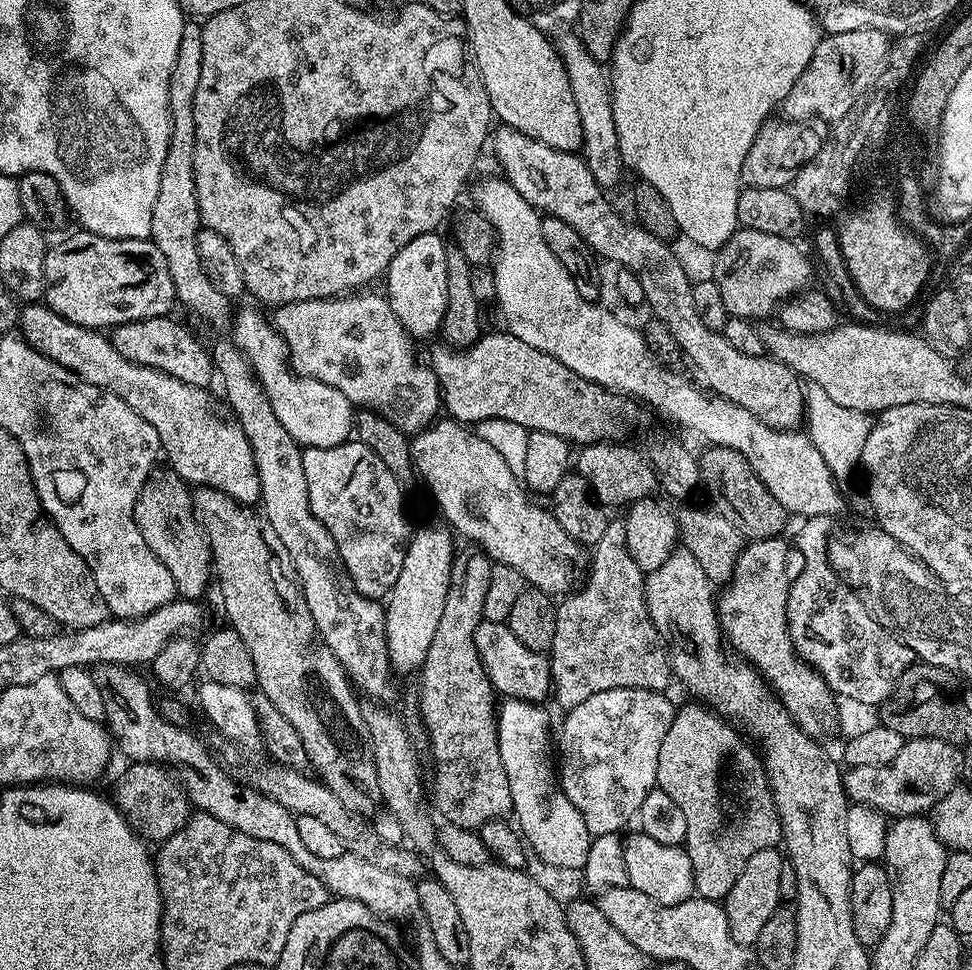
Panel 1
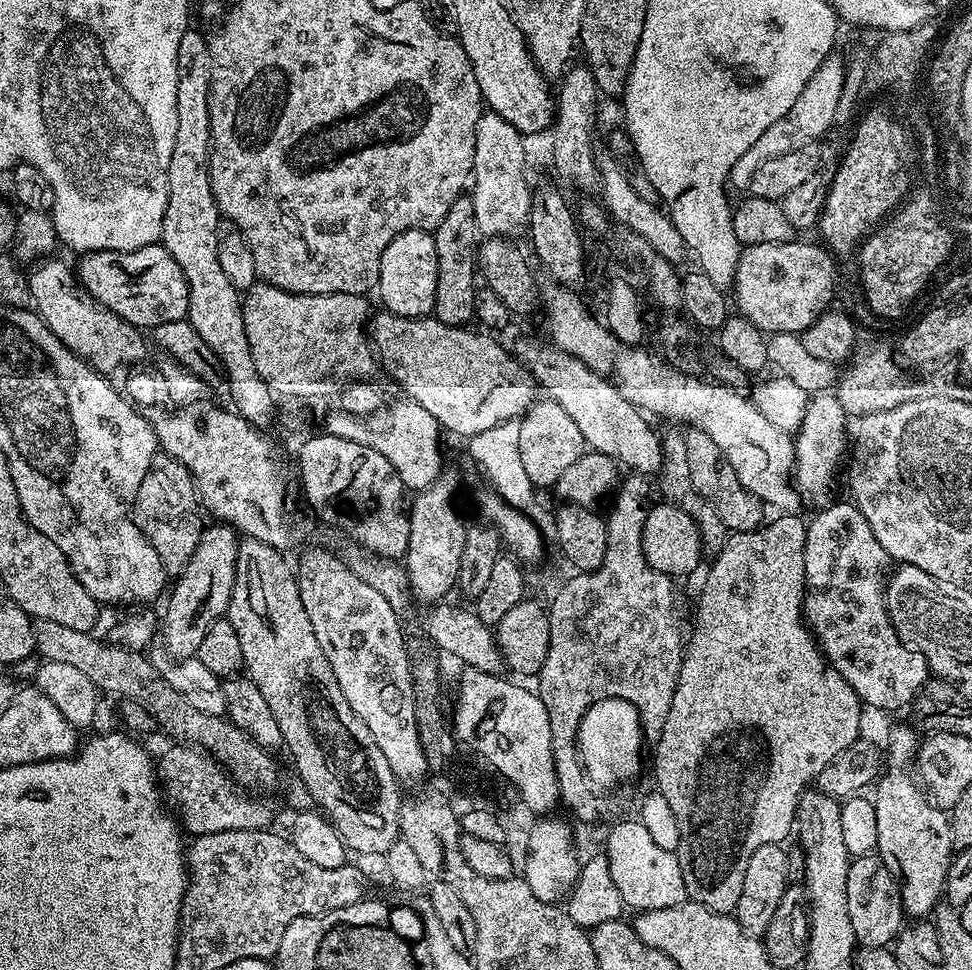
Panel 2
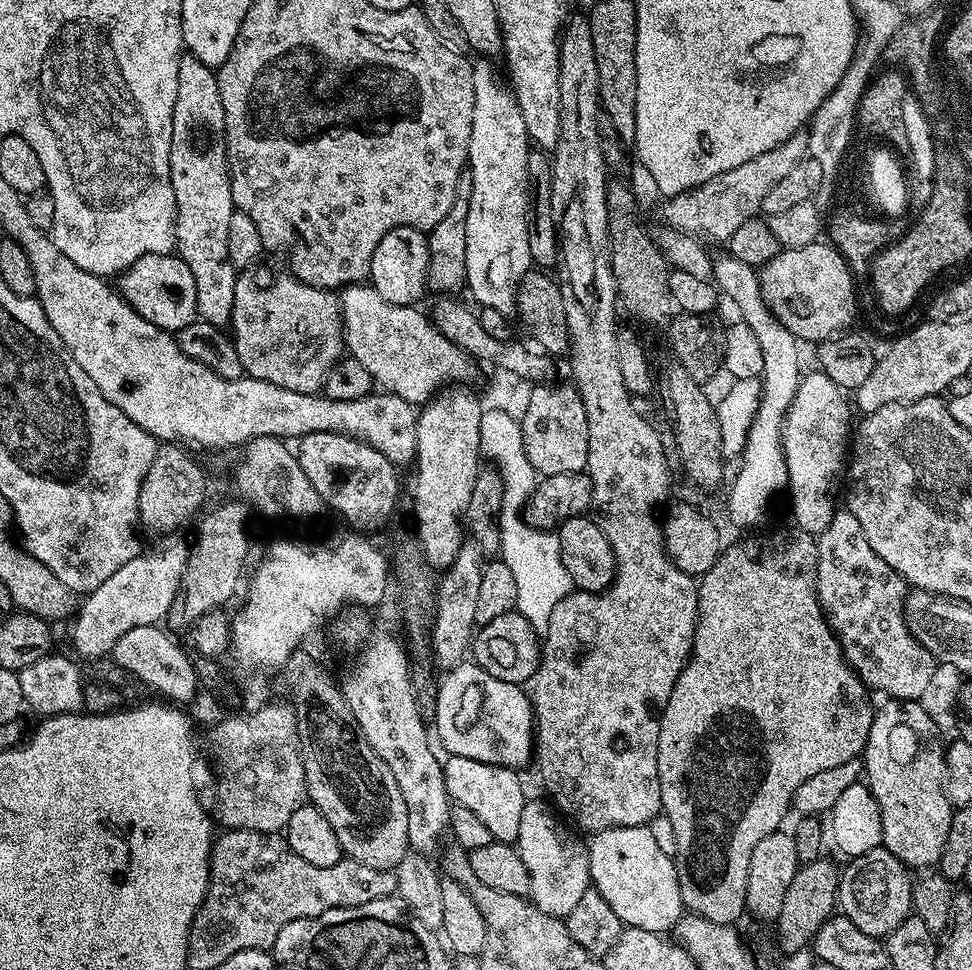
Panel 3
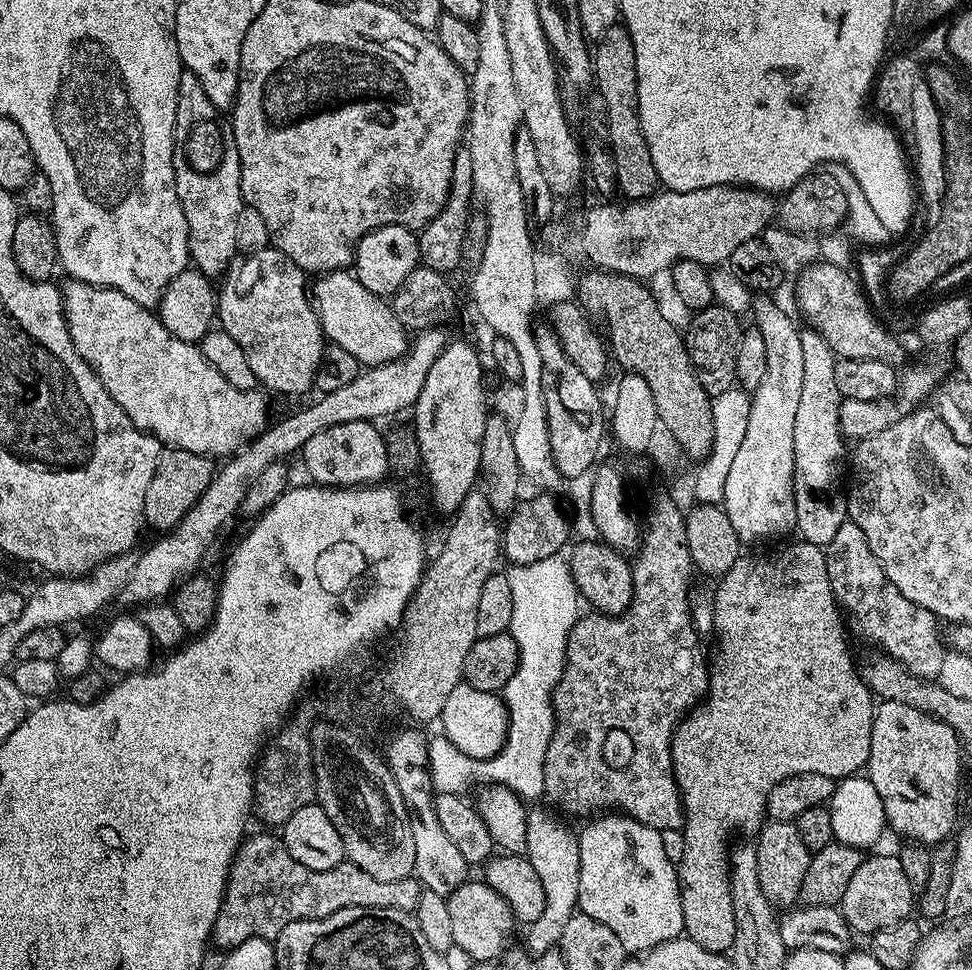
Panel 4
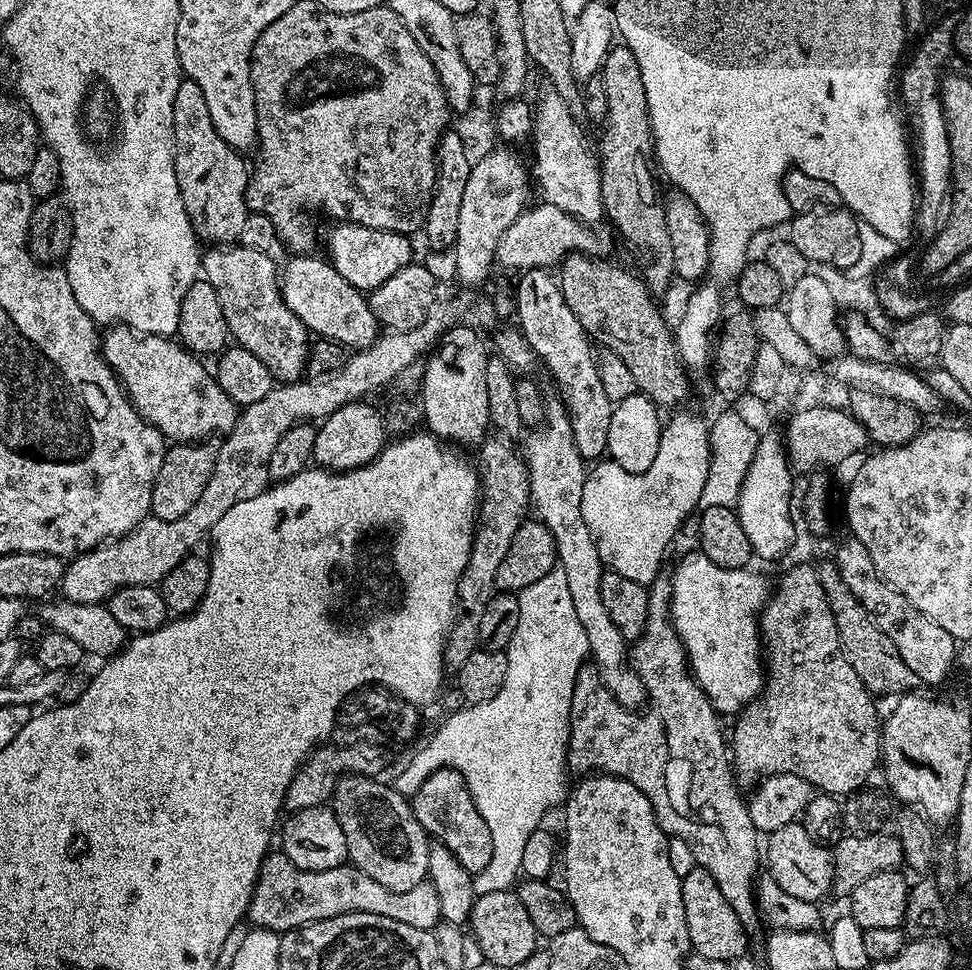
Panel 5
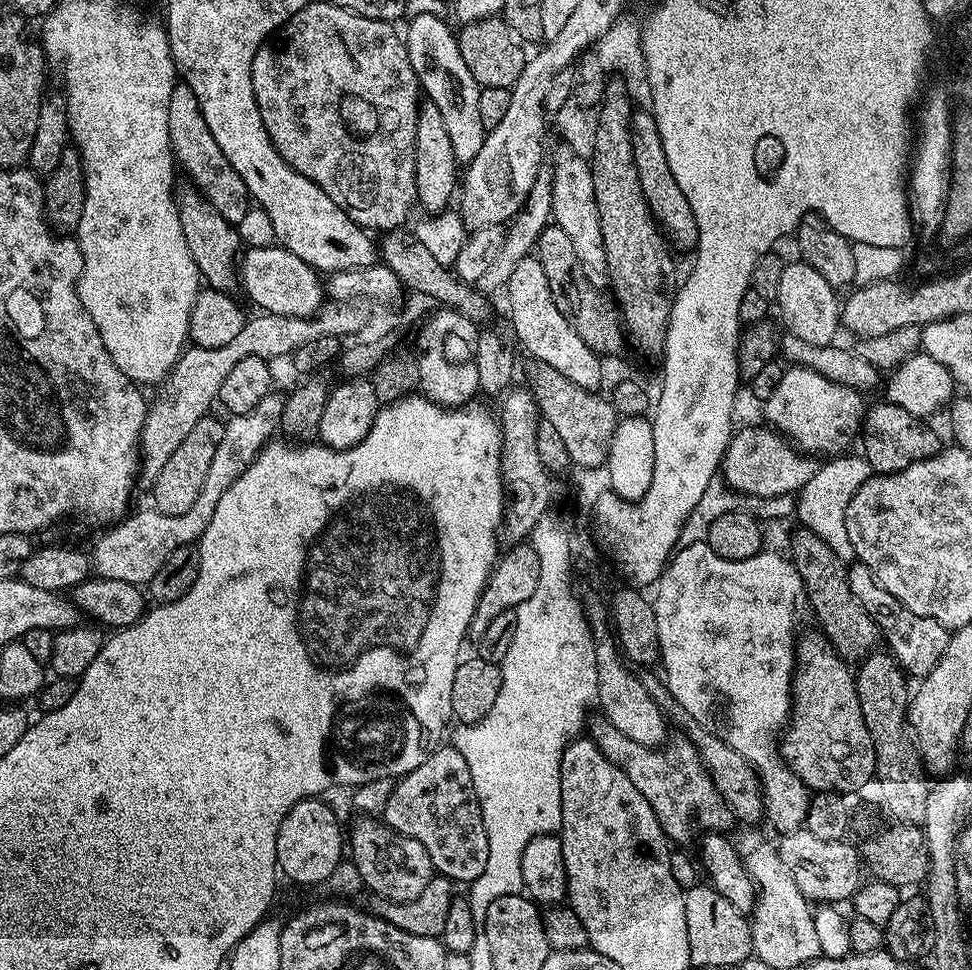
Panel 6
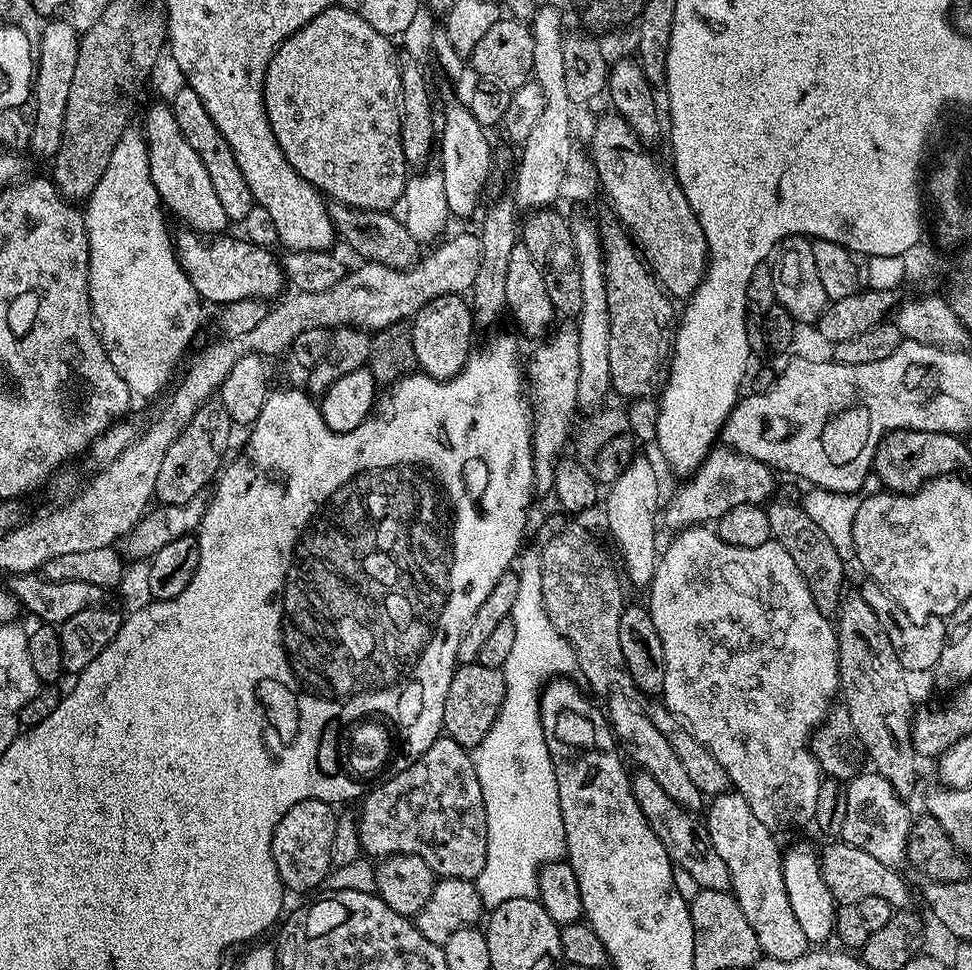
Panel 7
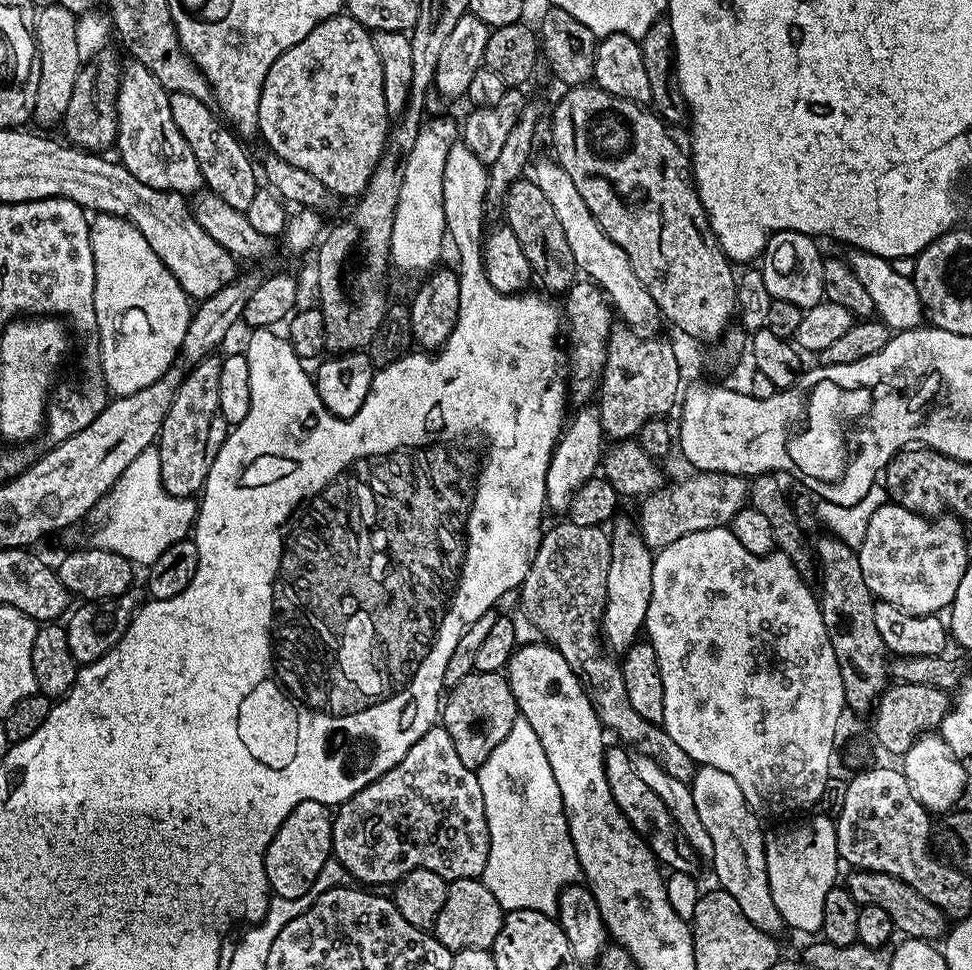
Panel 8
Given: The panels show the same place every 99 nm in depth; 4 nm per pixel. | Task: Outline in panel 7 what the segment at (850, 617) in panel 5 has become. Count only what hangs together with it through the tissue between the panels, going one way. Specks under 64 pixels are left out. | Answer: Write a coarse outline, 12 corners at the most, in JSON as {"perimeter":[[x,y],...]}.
{"perimeter":[[799,503],[766,511],[823,616],[835,617],[846,561]]}

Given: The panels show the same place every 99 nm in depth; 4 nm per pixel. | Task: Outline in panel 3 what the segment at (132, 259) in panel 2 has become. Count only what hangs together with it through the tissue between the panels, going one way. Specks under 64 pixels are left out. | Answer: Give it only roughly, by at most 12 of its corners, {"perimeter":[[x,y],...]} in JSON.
{"perimeter":[[175,254],[143,256],[118,291],[175,334],[198,319],[198,286]]}

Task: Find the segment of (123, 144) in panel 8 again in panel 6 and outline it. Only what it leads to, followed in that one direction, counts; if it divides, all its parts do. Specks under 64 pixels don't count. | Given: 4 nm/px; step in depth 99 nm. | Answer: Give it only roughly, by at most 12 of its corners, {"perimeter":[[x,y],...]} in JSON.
{"perimeter":[[195,190],[179,197],[182,234],[203,283],[238,284],[240,235]]}

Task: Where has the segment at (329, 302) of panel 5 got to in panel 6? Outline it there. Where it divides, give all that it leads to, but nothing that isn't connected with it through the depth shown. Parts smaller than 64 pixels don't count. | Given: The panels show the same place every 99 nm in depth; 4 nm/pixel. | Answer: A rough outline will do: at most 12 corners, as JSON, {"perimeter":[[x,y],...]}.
{"perimeter":[[279,246],[248,248],[238,284],[270,316],[315,317],[321,273]]}

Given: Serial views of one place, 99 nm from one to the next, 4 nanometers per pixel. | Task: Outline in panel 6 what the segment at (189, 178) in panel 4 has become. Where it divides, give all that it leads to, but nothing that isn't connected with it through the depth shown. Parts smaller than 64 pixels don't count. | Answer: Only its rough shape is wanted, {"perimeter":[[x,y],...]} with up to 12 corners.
{"perimeter":[[194,90],[170,94],[175,163],[234,226],[250,207]]}

